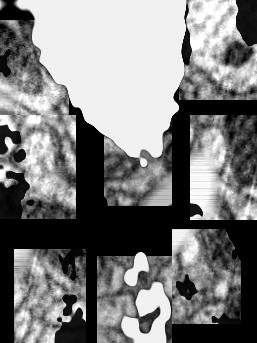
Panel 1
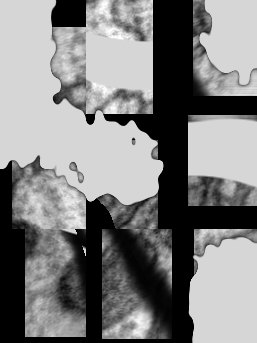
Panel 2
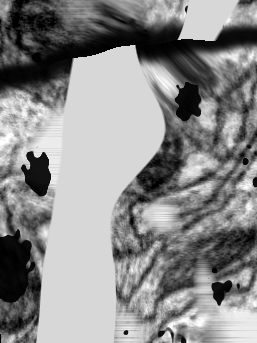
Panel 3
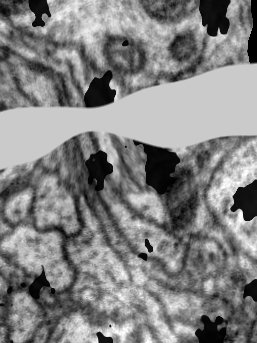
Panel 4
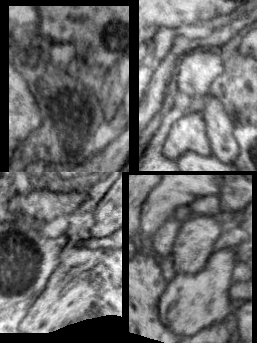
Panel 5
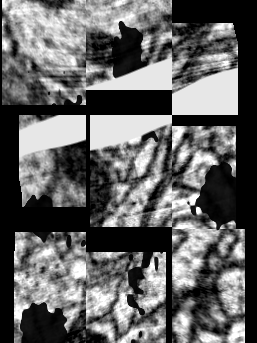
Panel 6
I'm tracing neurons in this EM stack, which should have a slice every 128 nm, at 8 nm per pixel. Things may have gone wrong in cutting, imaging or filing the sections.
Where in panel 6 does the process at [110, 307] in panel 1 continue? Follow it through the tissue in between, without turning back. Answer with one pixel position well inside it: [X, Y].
[98, 301]

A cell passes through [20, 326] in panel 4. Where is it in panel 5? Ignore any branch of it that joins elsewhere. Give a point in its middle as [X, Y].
[194, 242]

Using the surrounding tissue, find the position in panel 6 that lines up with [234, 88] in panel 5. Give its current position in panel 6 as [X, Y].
[224, 136]

